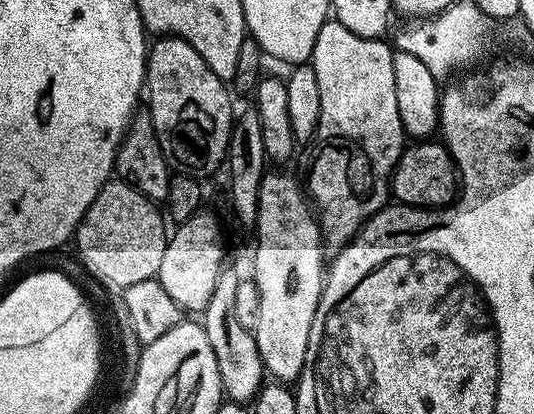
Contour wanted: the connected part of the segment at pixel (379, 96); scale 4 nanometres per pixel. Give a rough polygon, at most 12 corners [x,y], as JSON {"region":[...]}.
{"region":[[323,23],[305,190],[323,241],[388,206],[405,150],[394,55]]}

